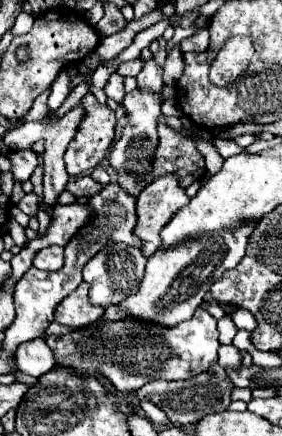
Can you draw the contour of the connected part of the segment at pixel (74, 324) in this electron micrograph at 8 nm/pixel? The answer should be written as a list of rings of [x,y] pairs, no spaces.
[[[81,282],[77,290],[73,290],[67,298],[63,298],[55,308],[55,322],[71,328],[81,328],[97,322],[105,314],[105,310],[89,302],[87,290],[89,286]]]

